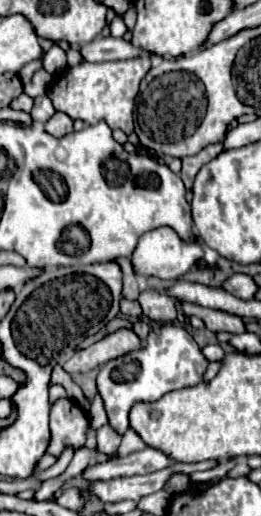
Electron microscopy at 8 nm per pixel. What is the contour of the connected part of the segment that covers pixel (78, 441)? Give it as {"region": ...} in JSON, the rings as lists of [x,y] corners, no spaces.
{"region":[[[72,399],[56,401],[50,411],[52,441],[48,453],[58,457],[66,445],[72,445],[74,449],[82,447],[86,443],[86,427],[88,417]]]}

